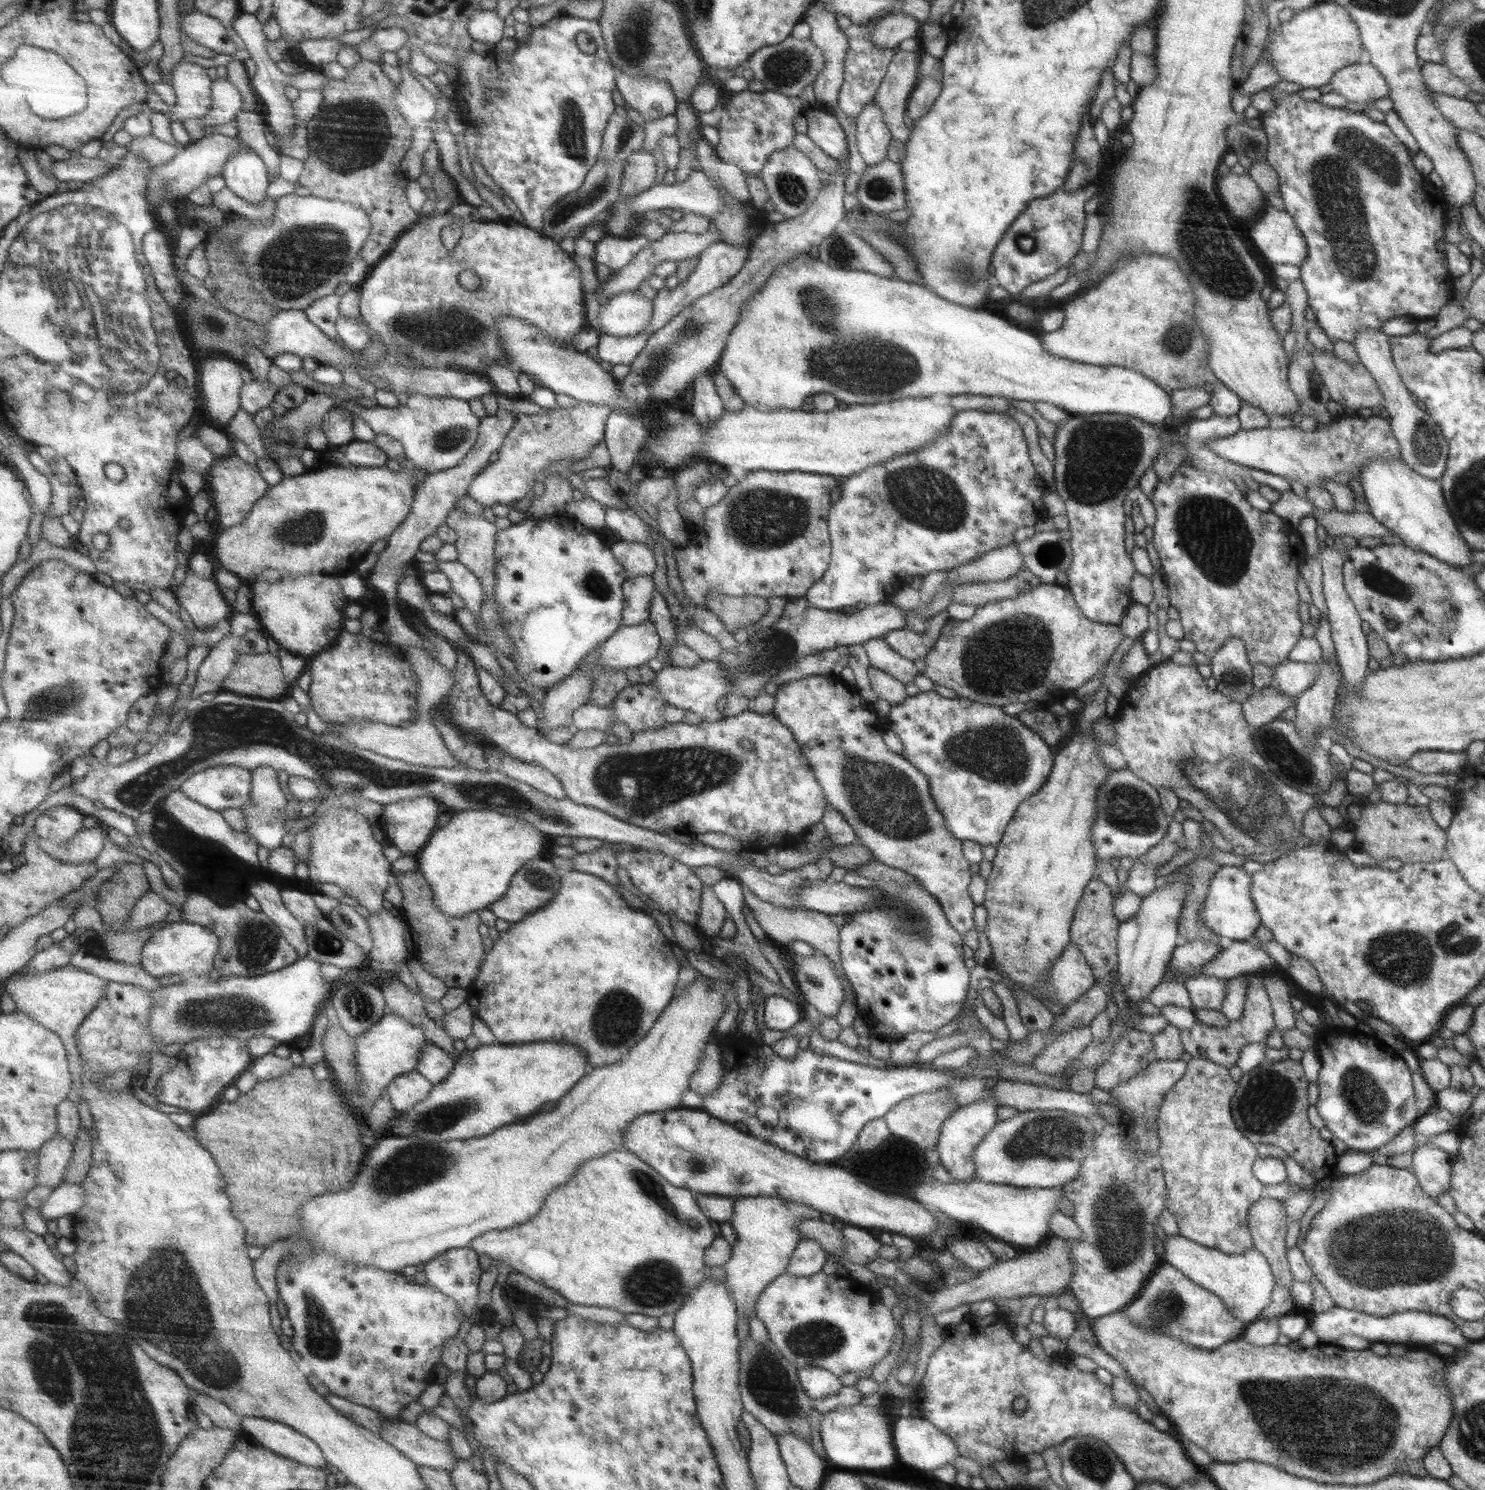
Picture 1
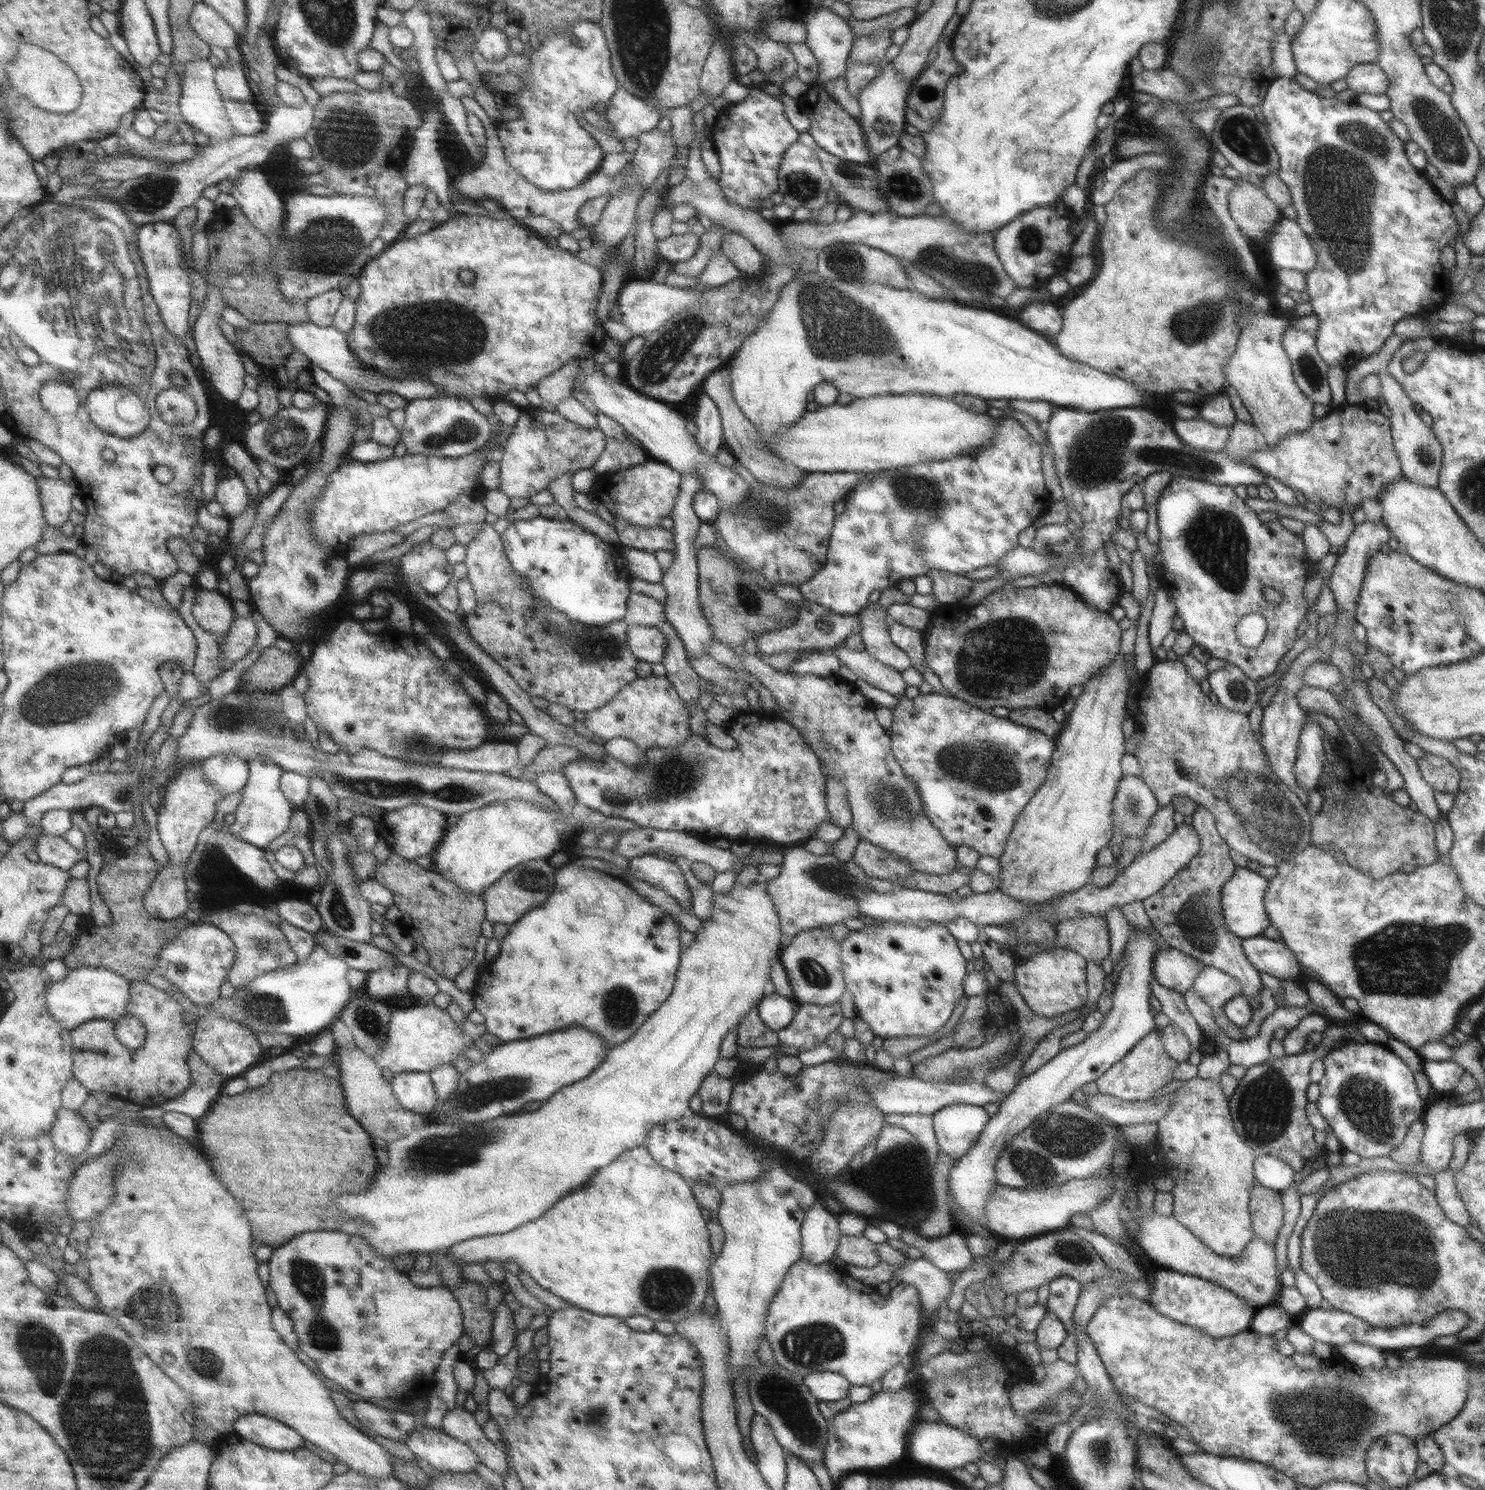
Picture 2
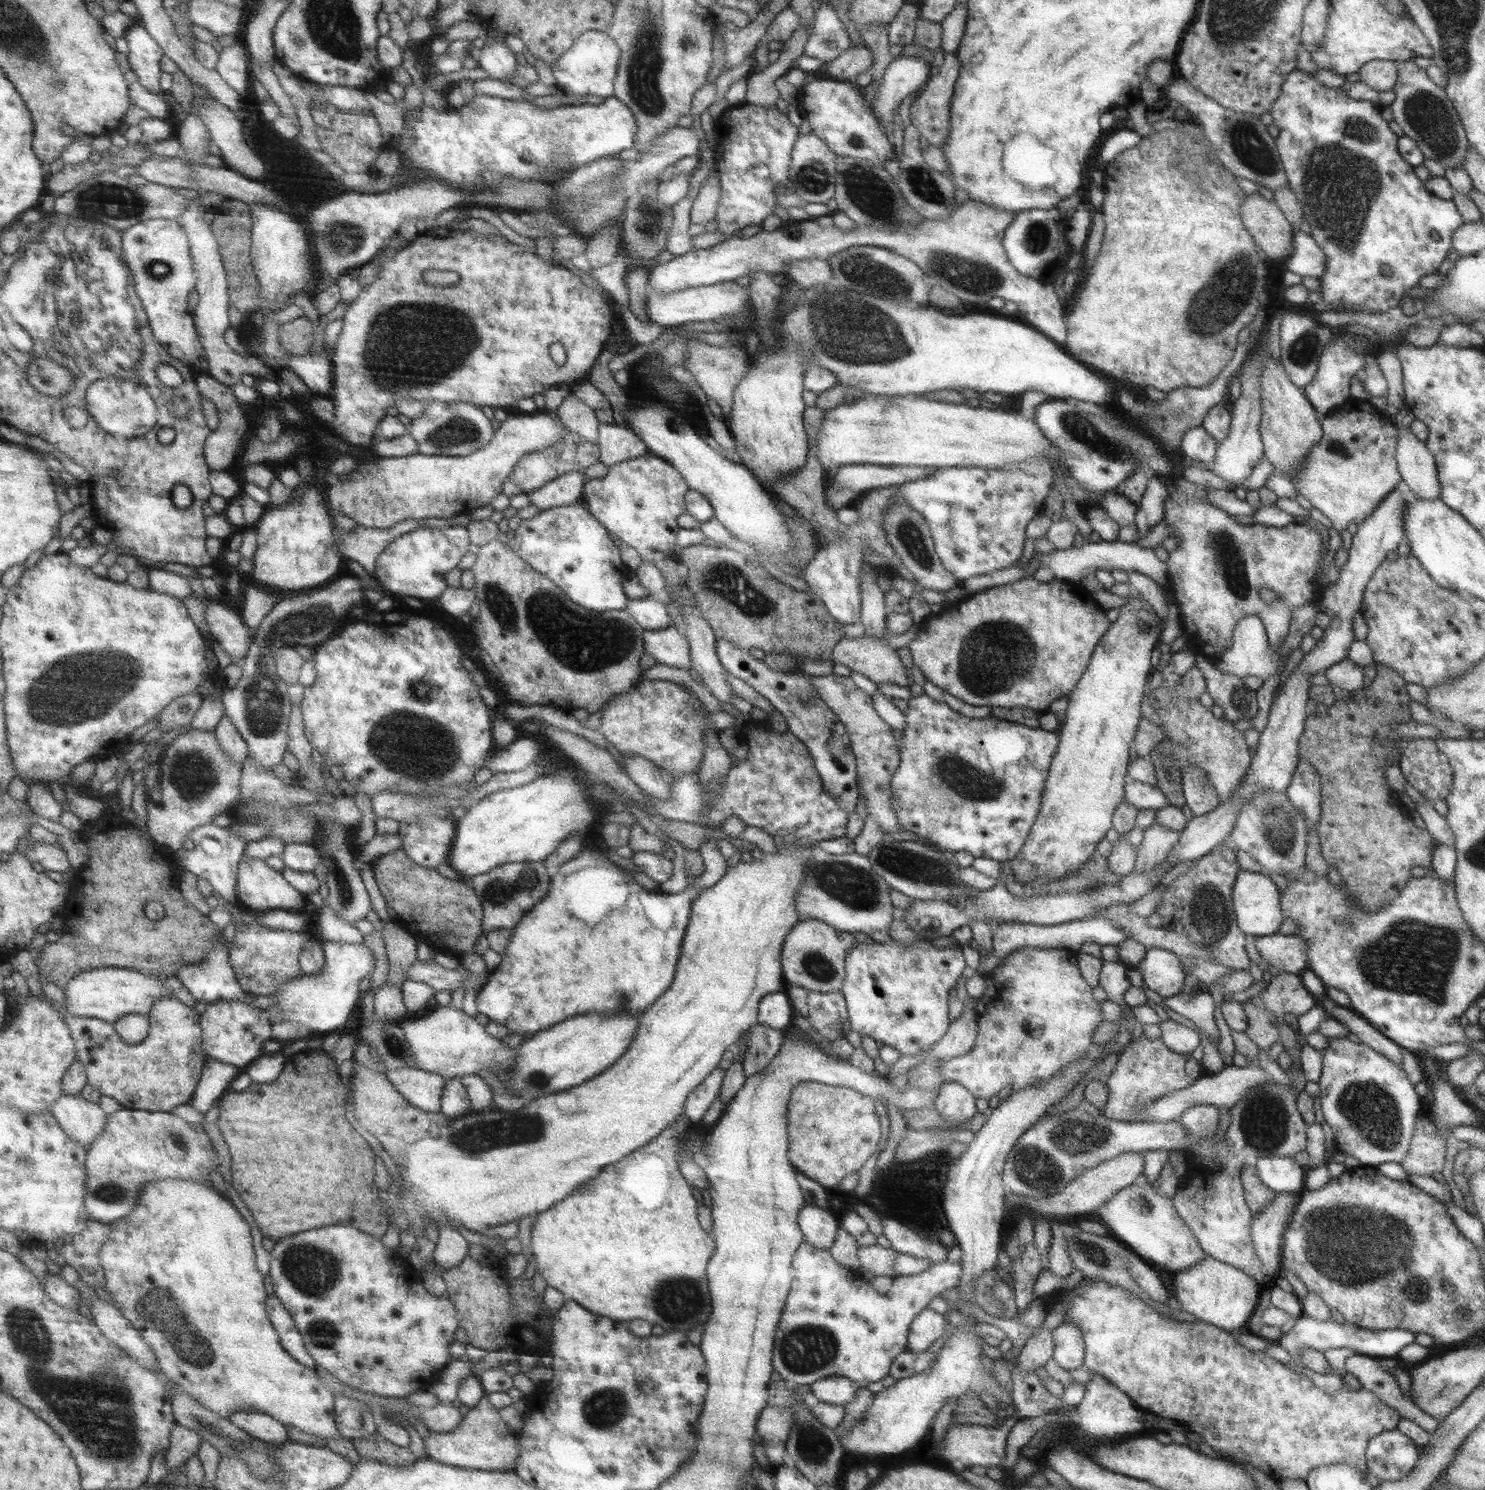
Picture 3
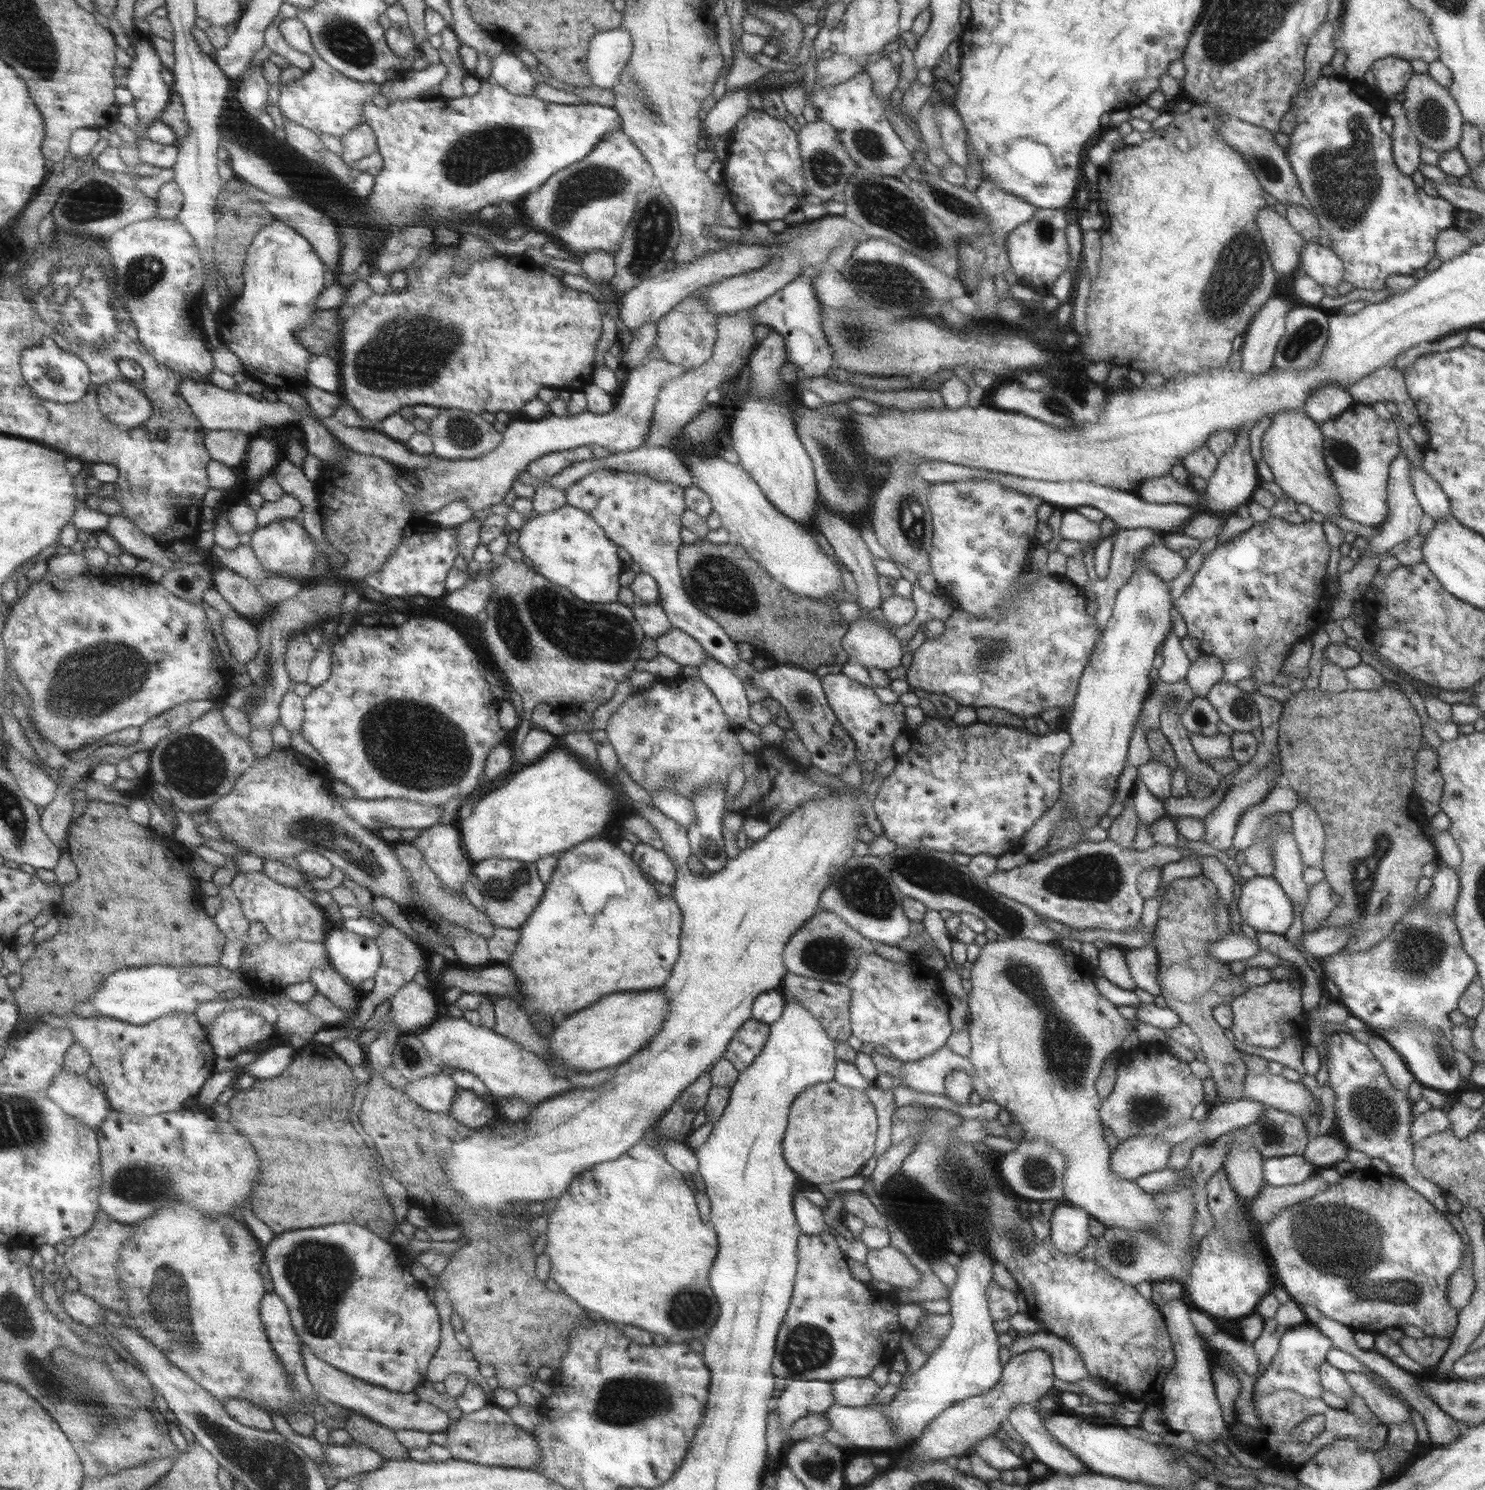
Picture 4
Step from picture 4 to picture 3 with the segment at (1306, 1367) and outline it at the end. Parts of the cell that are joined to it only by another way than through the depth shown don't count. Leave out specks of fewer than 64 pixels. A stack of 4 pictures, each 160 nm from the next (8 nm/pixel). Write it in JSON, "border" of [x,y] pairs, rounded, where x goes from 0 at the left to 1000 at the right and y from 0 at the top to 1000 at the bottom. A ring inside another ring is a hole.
{"border":[[[877,882],[875,885],[873,885],[871,890],[863,896],[861,899],[861,901],[865,907],[867,907],[870,913],[871,913],[871,915],[877,917],[876,915],[875,907],[877,907],[878,904],[884,905],[890,908],[897,905],[908,905],[914,909],[922,909],[925,911],[937,912],[943,908],[944,905],[953,901],[953,899],[953,895],[948,893],[923,893],[916,891],[916,890],[910,889],[910,887],[906,887],[905,889],[897,885],[894,886],[893,887],[889,887],[888,886],[885,886],[885,885],[881,883]]]}

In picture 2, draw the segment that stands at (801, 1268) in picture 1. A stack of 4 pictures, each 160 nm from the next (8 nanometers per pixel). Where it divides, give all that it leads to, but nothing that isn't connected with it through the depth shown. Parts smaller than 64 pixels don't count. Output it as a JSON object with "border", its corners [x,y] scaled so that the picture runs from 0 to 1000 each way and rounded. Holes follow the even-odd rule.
{"border":[[[550,805],[544,811],[539,821],[539,845],[547,848],[559,846],[567,829],[563,816]]]}

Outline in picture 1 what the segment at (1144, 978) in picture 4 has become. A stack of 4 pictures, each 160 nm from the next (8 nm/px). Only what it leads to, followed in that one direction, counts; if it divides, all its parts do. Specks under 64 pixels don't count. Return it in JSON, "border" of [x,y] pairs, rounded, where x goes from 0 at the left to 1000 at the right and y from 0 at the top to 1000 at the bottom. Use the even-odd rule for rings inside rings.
{"border":[[[804,631],[799,634],[793,635],[787,646],[789,654],[799,654],[803,655],[805,652],[813,647],[822,639],[819,633]]]}

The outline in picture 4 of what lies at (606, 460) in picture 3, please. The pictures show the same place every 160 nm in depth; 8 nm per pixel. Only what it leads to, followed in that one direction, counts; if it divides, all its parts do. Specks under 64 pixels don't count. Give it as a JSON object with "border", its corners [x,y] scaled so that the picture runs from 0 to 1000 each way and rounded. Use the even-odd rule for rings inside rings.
{"border":[[[438,239],[429,246],[422,248],[422,254],[415,265],[413,275],[408,278],[391,277],[387,279],[376,280],[370,278],[365,281],[347,282],[344,281],[342,287],[339,291],[338,298],[332,303],[326,305],[322,308],[300,309],[292,307],[288,315],[279,315],[275,316],[280,321],[280,325],[284,332],[284,336],[274,332],[275,340],[281,344],[281,339],[286,339],[290,344],[298,342],[306,335],[315,336],[319,343],[326,342],[333,338],[337,338],[339,333],[345,328],[345,325],[352,316],[354,316],[358,310],[368,305],[376,303],[384,303],[391,299],[404,299],[412,305],[426,303],[434,299],[441,277],[441,272],[448,256],[457,254],[464,247],[453,244],[448,241]]]}

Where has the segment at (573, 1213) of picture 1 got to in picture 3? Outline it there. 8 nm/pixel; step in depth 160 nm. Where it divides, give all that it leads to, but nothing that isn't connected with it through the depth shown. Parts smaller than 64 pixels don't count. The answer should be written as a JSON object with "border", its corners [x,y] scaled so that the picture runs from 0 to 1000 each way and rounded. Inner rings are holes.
{"border":[[[461,746],[455,750],[451,756],[449,756],[445,760],[436,768],[432,769],[429,772],[422,774],[413,781],[407,783],[401,790],[388,797],[387,800],[375,807],[372,811],[368,811],[362,815],[361,819],[356,827],[358,828],[358,840],[361,844],[362,852],[365,854],[368,862],[375,864],[382,872],[388,873],[391,877],[395,878],[400,882],[411,885],[416,887],[425,887],[427,885],[436,886],[438,889],[446,890],[447,893],[463,894],[471,889],[474,889],[479,883],[480,875],[479,867],[477,866],[477,859],[476,857],[476,850],[478,844],[482,839],[481,830],[475,827],[471,821],[470,817],[470,805],[467,804],[466,795],[461,791],[458,787],[457,777],[458,776],[458,764],[462,763],[462,760],[465,758],[465,752]],[[304,822],[296,823],[296,832],[293,840],[293,847],[298,852],[304,852],[310,850],[315,842],[315,831],[308,827]]]}

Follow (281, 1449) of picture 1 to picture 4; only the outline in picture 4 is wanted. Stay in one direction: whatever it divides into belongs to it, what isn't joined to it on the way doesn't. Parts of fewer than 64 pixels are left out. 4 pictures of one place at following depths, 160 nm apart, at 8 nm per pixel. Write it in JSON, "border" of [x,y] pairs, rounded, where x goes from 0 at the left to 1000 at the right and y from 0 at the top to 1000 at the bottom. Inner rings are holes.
{"border":[[[156,938],[152,942],[154,948],[166,956],[166,957],[172,958],[175,960],[186,960],[186,954],[180,946],[176,946],[168,940],[163,938]]]}

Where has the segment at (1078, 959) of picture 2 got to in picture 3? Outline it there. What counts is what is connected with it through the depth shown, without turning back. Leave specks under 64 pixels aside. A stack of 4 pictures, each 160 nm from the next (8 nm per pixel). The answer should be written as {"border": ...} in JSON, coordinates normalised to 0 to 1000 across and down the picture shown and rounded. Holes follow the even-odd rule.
{"border":[[[690,635],[686,636],[686,638],[681,638],[678,642],[676,642],[675,645],[672,646],[671,648],[665,654],[663,654],[663,668],[660,670],[657,670],[657,679],[659,681],[658,685],[659,688],[659,693],[657,696],[657,699],[655,703],[655,705],[649,709],[645,709],[644,710],[636,711],[634,713],[634,721],[636,726],[646,726],[648,729],[650,729],[657,737],[663,737],[667,738],[669,736],[672,736],[672,734],[675,730],[681,729],[680,732],[683,733],[688,733],[692,732],[701,726],[705,726],[706,723],[712,722],[716,717],[718,717],[720,714],[722,714],[724,711],[729,711],[733,708],[733,703],[736,702],[735,695],[737,691],[739,690],[739,687],[743,685],[742,677],[737,667],[735,667],[735,662],[733,660],[731,657],[729,656],[727,650],[726,650],[726,644],[725,639],[722,637],[711,636],[698,636],[695,635]]]}

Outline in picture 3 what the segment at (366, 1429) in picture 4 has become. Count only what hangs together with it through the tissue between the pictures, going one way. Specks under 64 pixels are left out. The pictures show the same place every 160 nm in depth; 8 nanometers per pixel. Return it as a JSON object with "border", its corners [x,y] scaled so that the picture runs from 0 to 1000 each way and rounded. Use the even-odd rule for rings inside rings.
{"border":[[[255,961],[251,964],[239,965],[239,971],[247,979],[253,979],[263,983],[277,983],[282,980],[277,972],[275,972],[260,966]]]}

